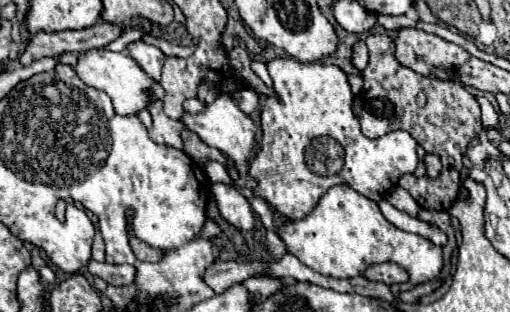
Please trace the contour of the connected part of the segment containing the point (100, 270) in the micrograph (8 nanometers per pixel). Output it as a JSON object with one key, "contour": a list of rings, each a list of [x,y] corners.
{"contour":[[[90,259],[88,263],[88,271],[100,279],[104,279],[108,285],[130,285],[134,281],[136,269],[132,265],[110,265],[110,263],[98,263],[94,259]]]}

